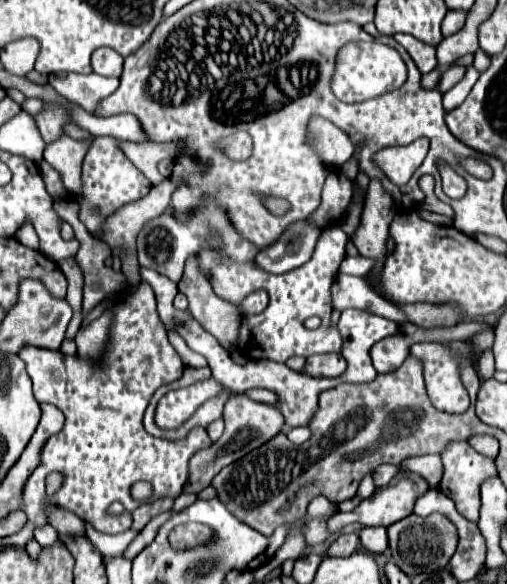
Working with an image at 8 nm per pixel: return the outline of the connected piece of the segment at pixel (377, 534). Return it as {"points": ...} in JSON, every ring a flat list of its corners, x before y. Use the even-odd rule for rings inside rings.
{"points":[[362,528,360,530,360,544,370,554,380,554,388,548,386,528]]}

